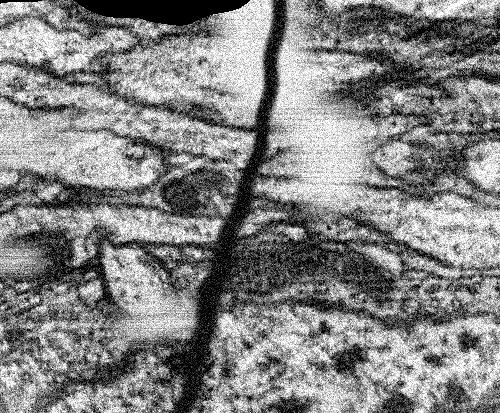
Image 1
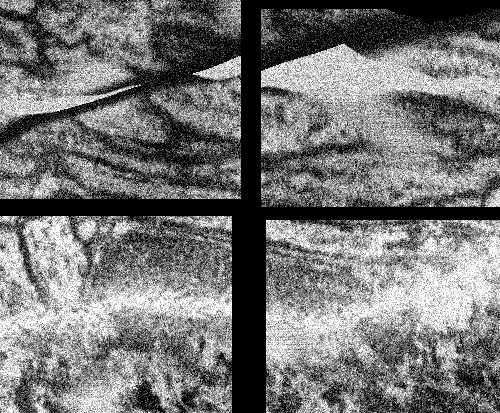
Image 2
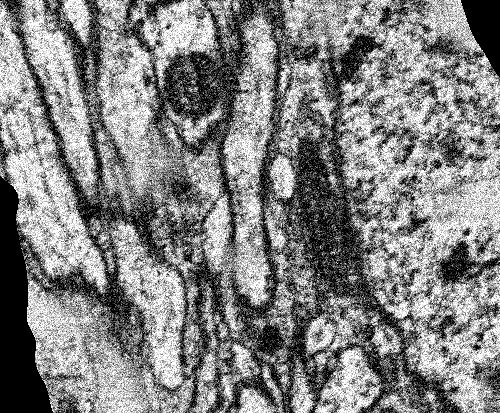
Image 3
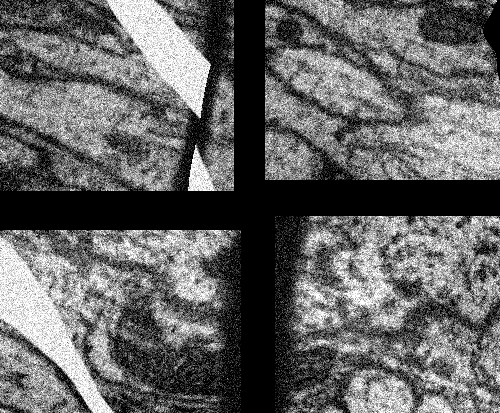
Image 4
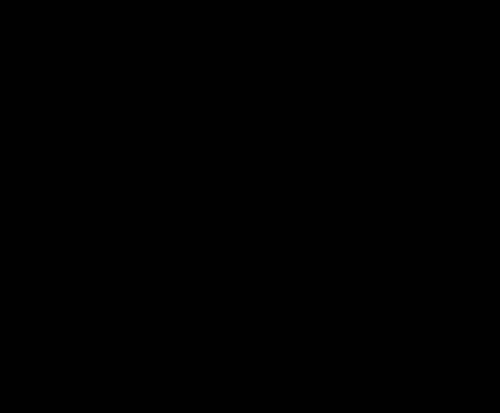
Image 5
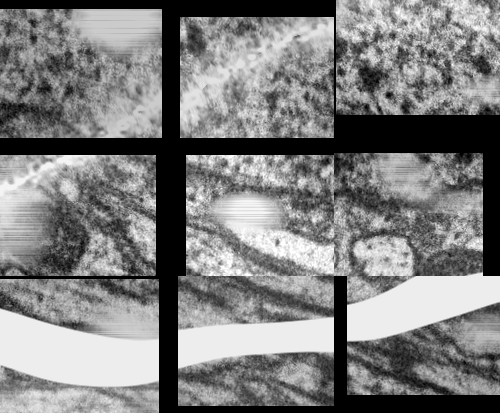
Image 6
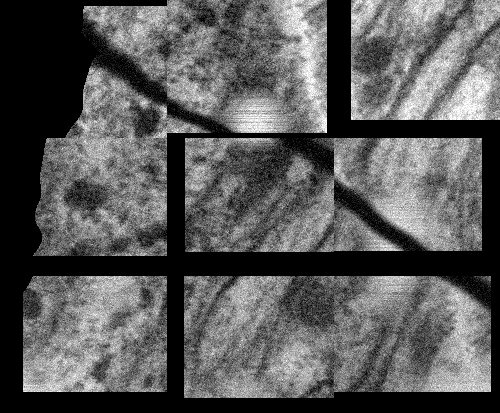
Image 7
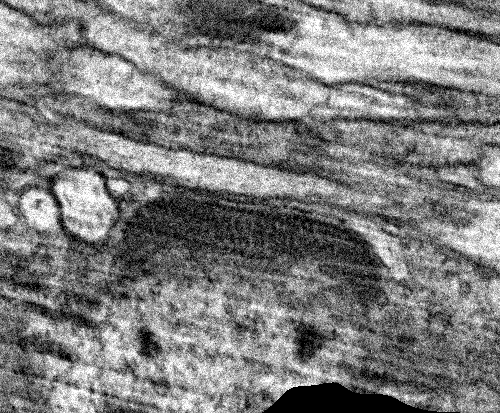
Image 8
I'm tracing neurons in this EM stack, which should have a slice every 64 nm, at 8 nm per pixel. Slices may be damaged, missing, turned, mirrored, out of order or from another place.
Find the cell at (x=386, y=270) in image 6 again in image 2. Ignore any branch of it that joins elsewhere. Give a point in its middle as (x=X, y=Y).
(x=56, y=259)

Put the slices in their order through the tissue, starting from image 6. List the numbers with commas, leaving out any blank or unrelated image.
6, 3, 7, 1, 4, 8, 2

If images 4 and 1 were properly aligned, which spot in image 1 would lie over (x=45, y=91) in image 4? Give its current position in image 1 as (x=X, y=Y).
(x=355, y=88)

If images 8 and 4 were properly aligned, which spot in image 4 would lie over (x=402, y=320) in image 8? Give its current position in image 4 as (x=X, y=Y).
(x=116, y=258)

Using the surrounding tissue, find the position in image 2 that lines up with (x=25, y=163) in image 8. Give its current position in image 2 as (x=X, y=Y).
(x=2, y=186)

